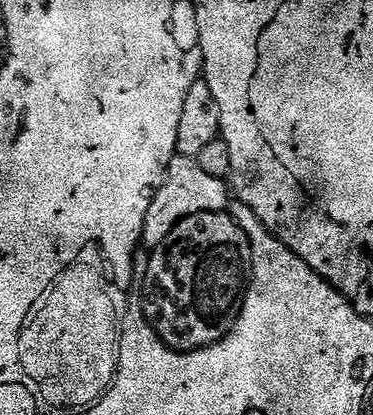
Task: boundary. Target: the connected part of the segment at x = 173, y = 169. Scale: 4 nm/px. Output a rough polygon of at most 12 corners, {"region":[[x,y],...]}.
{"region":[[176,155],[142,223],[152,251],[193,214],[224,212],[228,184]]}

